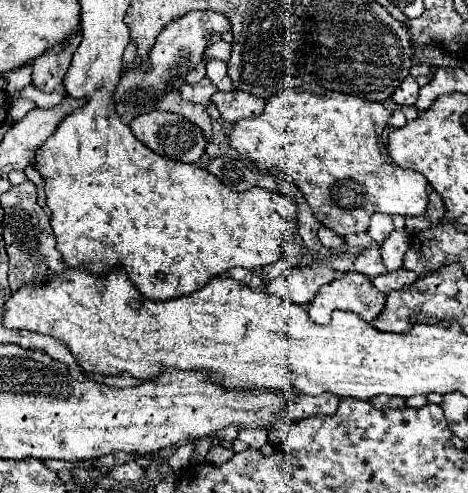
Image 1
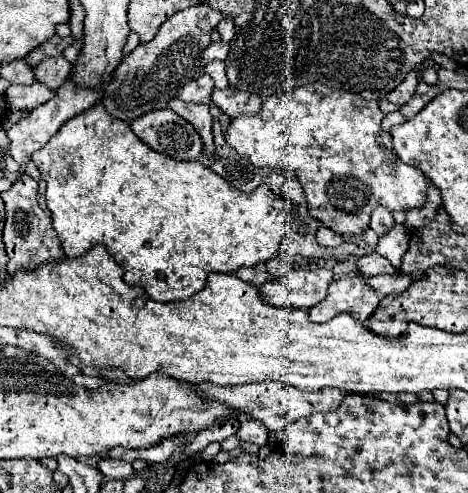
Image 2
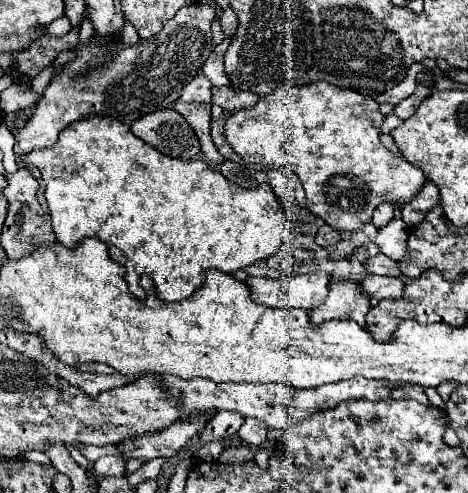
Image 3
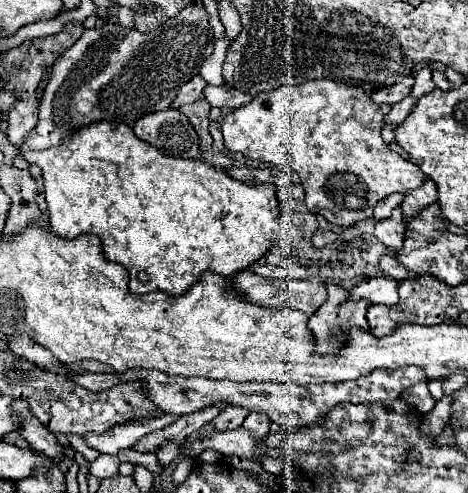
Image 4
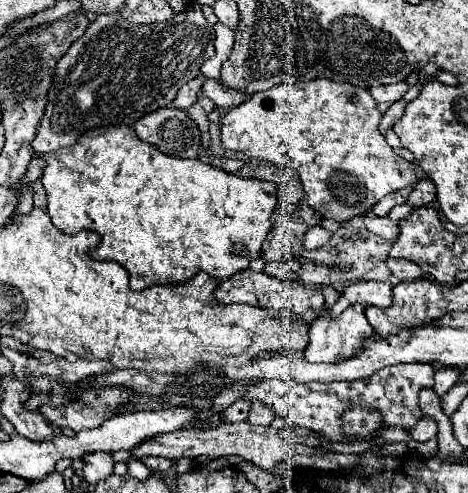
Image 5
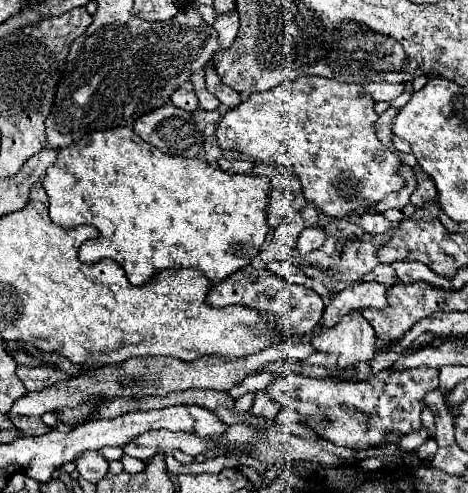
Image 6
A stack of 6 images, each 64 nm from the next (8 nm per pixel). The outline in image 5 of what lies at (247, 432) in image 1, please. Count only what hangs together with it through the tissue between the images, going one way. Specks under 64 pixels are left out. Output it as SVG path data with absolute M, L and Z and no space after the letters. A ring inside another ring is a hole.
M254 402L254 404L252 404L252 410L250 410L250 414L248 414L246 420L252 422L252 424L268 426L274 418L276 418L276 414L272 412L272 408L268 408L268 406L262 404L262 402Z

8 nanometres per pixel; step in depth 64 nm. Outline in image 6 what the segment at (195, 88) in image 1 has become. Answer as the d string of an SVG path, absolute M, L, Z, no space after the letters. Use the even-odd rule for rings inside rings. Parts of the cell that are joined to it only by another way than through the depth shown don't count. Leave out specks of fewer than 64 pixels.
M190 82L182 84L182 86L170 96L170 102L172 102L174 106L182 108L182 110L188 110L188 112L194 112L194 110L198 108L198 98L196 98Z

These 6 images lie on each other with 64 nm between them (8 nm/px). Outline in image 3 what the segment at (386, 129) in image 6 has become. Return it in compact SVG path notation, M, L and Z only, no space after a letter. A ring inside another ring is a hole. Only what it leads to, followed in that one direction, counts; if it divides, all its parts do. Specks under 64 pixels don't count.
M422 86L412 94L412 96L408 96L406 100L402 100L400 104L396 104L394 106L394 114L400 118L400 120L406 120L406 118L410 118L414 112L416 112L416 108L418 108L418 104L424 100L424 96L428 96L430 92L428 90L424 90Z

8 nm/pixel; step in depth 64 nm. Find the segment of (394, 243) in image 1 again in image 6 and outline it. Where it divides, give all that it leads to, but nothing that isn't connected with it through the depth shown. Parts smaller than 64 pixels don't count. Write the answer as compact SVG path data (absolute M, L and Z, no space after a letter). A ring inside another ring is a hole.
M364 212L360 216L360 226L370 234L382 234L392 228L392 224L378 212Z

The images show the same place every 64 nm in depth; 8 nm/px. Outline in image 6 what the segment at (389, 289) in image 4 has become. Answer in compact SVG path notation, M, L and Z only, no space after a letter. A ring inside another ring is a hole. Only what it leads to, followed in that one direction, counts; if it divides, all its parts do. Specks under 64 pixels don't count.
M356 282L338 292L324 308L320 328L336 326L348 312L364 308L386 308L386 286L378 282Z

